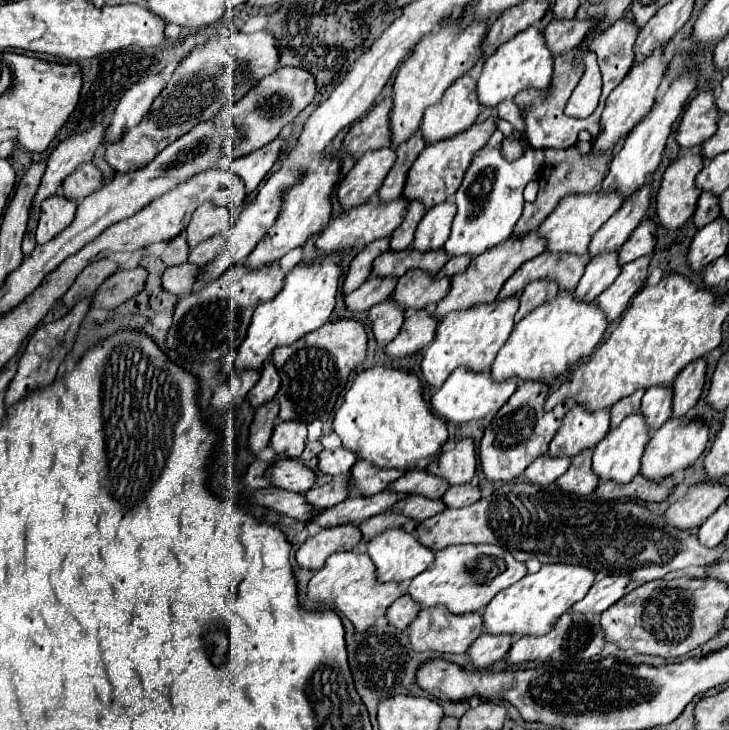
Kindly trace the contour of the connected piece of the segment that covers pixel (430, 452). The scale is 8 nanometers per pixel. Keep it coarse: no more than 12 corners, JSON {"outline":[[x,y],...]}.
{"outline":[[361,372],[335,414],[343,448],[421,470],[447,440],[411,372]]}

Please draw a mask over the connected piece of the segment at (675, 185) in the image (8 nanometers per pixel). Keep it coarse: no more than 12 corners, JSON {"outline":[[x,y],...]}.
{"outline":[[693,150],[669,164],[657,190],[657,218],[681,228],[701,190],[703,158]]}

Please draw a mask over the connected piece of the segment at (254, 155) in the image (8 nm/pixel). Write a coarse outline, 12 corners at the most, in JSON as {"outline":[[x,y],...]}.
{"outline":[[285,138],[241,156],[231,170],[253,192],[279,158]]}

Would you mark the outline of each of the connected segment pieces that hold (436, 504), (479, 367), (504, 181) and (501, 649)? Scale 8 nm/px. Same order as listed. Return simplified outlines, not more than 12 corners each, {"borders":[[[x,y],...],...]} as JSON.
{"borders":[[[413,494],[391,510],[415,522],[445,510],[441,500]],[[519,296],[453,312],[421,362],[437,390],[459,366],[487,370]],[[481,148],[457,190],[443,250],[479,256],[507,240],[543,150]],[[481,634],[467,650],[475,670],[505,658],[511,636]]]}

